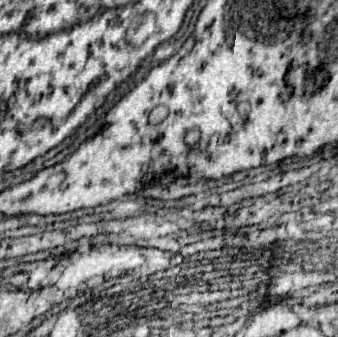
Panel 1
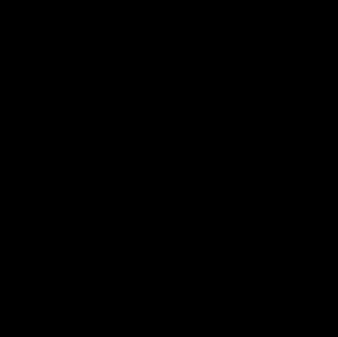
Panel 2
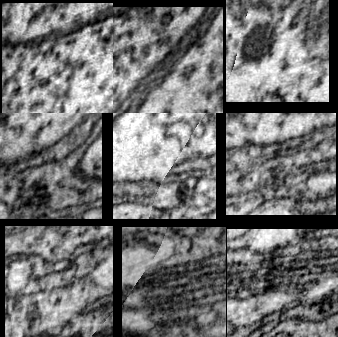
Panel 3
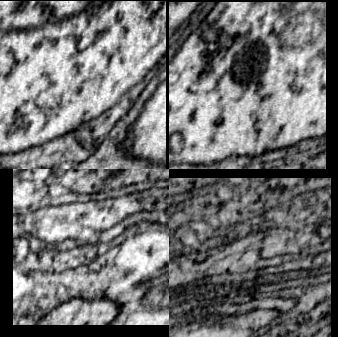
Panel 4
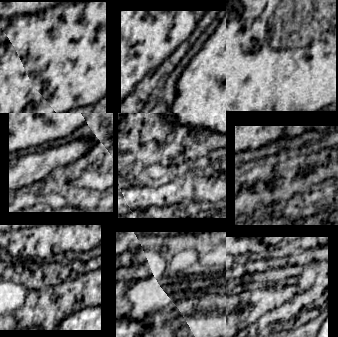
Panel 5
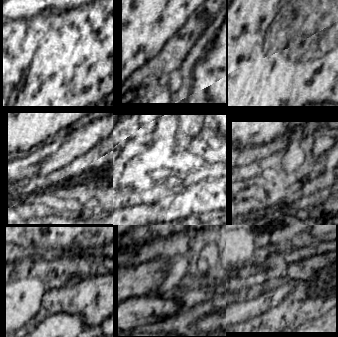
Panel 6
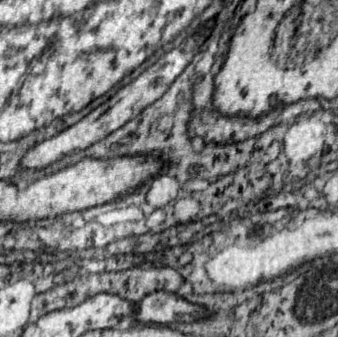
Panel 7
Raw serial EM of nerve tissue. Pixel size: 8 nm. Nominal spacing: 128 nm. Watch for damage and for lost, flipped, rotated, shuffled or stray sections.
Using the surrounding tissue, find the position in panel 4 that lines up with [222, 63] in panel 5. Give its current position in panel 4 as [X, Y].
[208, 64]

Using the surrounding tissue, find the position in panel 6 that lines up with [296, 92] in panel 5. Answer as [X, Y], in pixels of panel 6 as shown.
[314, 97]

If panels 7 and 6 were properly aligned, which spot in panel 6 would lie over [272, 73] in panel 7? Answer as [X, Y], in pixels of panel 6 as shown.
[282, 64]

